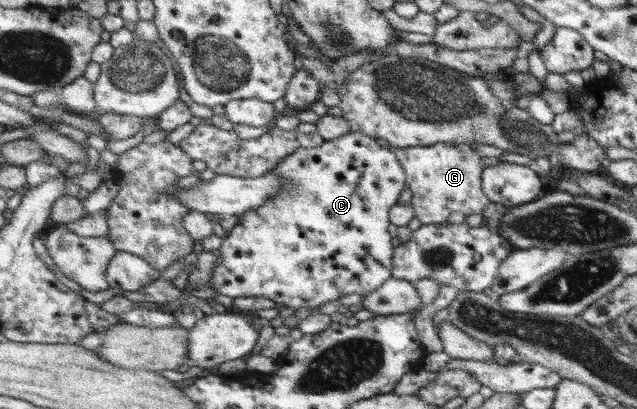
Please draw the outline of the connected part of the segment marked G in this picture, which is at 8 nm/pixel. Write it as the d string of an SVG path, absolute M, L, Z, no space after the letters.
M438 143L428 147L394 149L397 161L406 172L406 186L412 190L410 205L420 223L444 223L452 212L462 212L470 217L476 213L482 214L491 203L481 189L481 176L486 165L472 145L473 143Z

